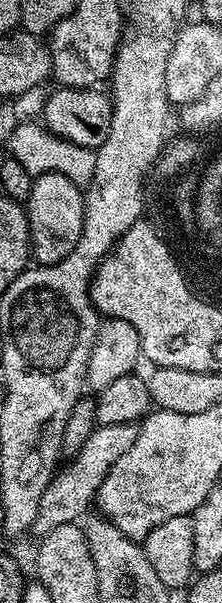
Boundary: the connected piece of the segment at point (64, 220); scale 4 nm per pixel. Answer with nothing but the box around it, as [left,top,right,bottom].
[25,174,84,266]

